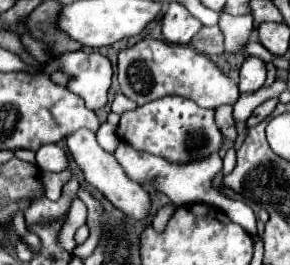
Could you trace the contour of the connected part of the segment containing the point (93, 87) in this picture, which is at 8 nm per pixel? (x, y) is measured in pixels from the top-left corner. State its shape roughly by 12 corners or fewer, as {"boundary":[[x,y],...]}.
{"boundary":[[95,50],[63,54],[45,72],[69,74],[67,88],[91,110],[107,104],[113,64]]}

